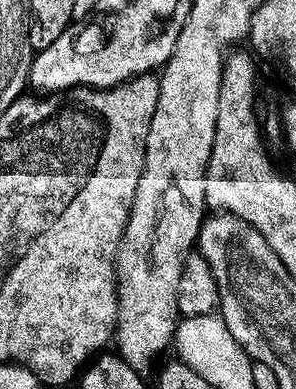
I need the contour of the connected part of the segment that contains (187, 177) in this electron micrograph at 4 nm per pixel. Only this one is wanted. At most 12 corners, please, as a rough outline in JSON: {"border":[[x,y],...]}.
{"border":[[223,72],[160,77],[118,262],[119,356],[173,348]]}

